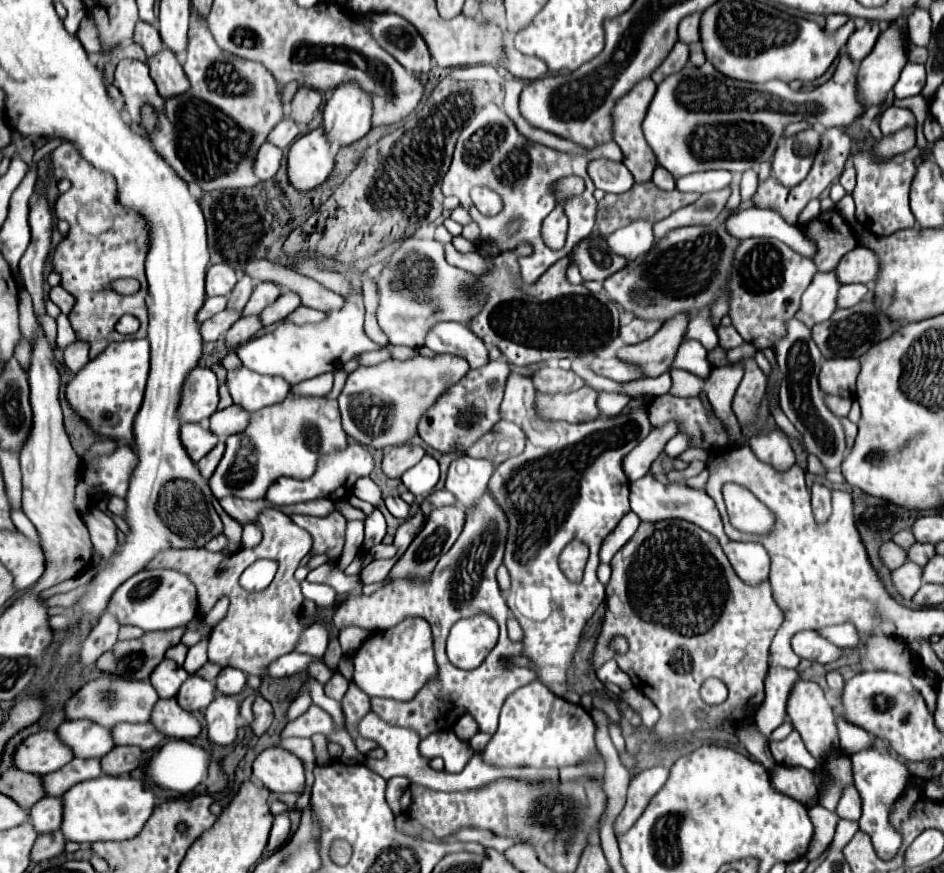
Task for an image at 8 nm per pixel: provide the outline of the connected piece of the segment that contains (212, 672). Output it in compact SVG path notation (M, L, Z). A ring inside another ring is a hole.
M206 663L206 665L202 665L194 675L200 675L202 679L208 679L208 681L214 681L216 679L216 675L218 675L218 671L220 671L220 667L218 665L214 665L214 663Z

